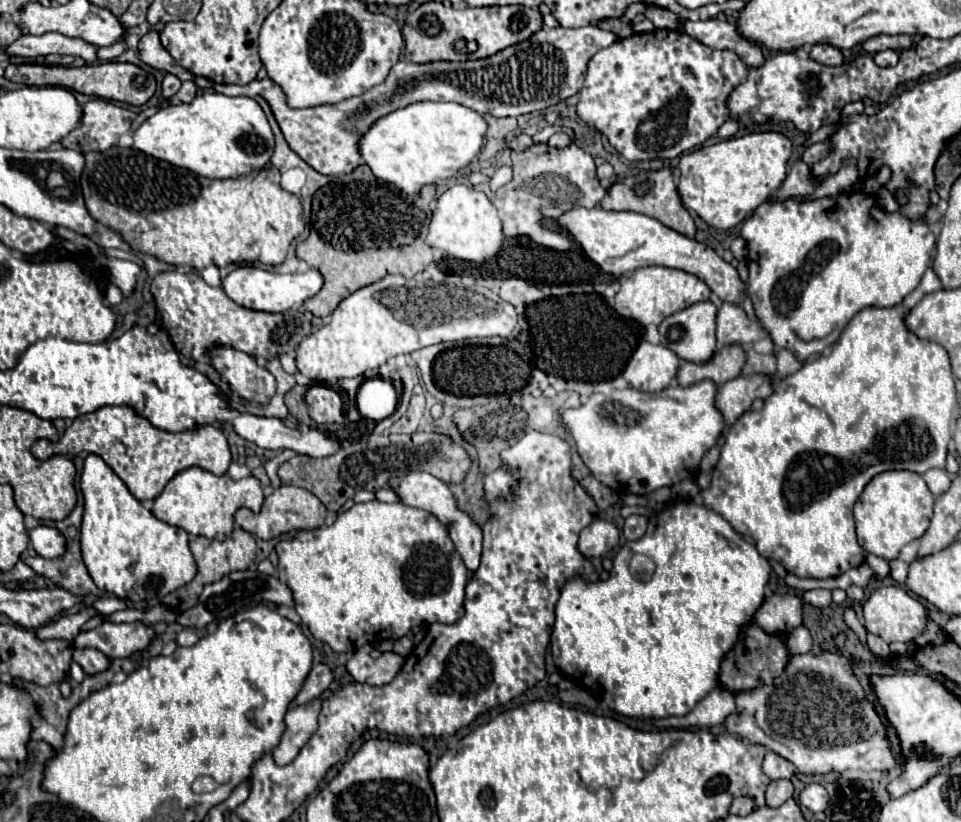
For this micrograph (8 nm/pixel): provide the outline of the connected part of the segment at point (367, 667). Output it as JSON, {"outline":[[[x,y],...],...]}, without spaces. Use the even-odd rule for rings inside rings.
{"outline":[[[357,650],[353,658],[347,662],[347,670],[357,682],[365,682],[371,686],[385,686],[397,676],[403,664],[405,656],[395,652],[385,652],[379,658],[371,658],[365,650]]]}

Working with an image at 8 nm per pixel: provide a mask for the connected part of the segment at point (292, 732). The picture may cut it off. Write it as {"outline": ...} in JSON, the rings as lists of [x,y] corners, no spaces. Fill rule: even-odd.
{"outline":[[[315,698],[307,704],[295,706],[287,712],[285,724],[287,730],[279,742],[279,746],[273,750],[275,762],[279,766],[285,766],[299,754],[299,750],[309,742],[311,734],[317,730],[317,716],[321,712],[321,698]]]}

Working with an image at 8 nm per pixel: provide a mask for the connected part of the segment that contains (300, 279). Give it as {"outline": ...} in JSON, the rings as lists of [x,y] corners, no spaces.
{"outline":[[[255,266],[235,268],[227,278],[223,278],[223,290],[237,304],[261,310],[261,312],[285,312],[291,308],[299,308],[307,298],[315,296],[323,286],[323,276],[319,270],[307,270],[303,274],[277,274]]]}

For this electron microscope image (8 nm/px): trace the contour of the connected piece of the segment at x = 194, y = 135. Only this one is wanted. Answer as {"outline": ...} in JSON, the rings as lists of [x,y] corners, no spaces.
{"outline":[[[203,92],[195,96],[191,104],[179,104],[179,106],[167,106],[161,108],[155,116],[147,118],[137,132],[133,134],[135,148],[143,150],[145,154],[151,154],[159,160],[171,162],[173,166],[187,168],[195,174],[201,174],[205,178],[239,178],[245,174],[251,174],[255,170],[261,170],[273,156],[275,148],[275,136],[271,132],[271,126],[267,122],[267,116],[263,108],[257,104],[257,100],[249,96],[225,96],[219,92]]]}

